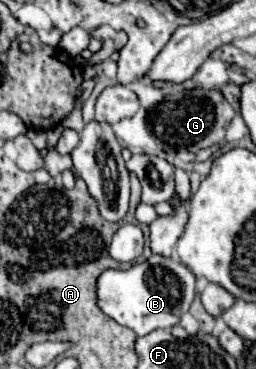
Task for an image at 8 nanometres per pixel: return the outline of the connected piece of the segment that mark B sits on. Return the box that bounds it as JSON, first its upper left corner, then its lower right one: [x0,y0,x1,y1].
[96,254,196,336]

